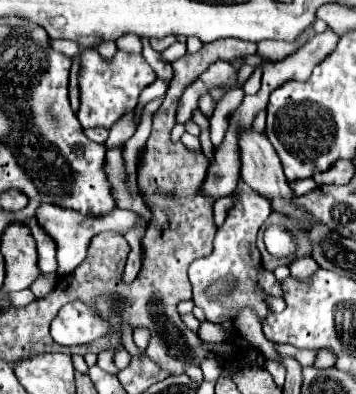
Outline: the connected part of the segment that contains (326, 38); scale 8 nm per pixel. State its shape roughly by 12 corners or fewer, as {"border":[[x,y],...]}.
{"border":[[327,29],[297,53],[265,63],[259,95],[311,77],[339,37]]}

